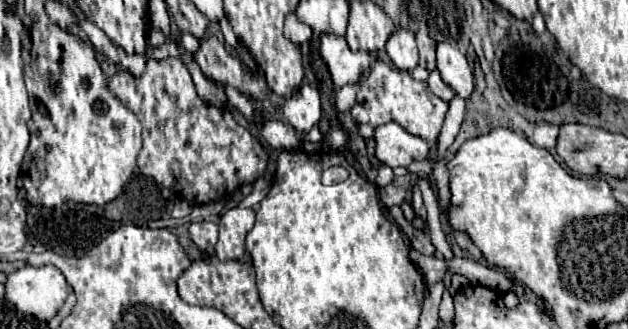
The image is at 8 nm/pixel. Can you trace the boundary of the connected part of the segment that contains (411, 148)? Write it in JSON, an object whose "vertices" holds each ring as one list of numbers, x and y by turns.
{"vertices":[[396,122,382,124,374,130,376,158,390,168,408,166,414,160,424,160,430,154,430,144,418,136,408,134]]}

